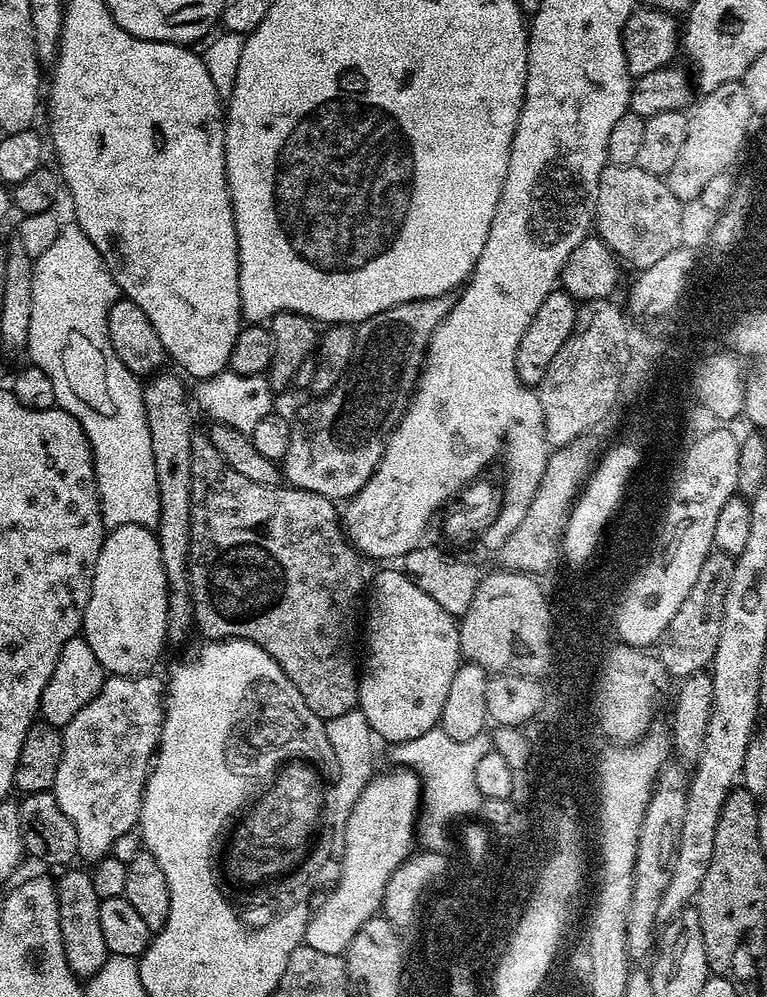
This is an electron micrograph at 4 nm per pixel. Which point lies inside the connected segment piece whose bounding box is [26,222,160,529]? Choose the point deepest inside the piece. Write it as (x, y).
(72, 288)

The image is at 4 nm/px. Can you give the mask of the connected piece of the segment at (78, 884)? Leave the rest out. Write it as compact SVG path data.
M75 868L65 869L60 878L57 877L56 897L58 898L59 929L62 931L63 950L66 952L66 962L70 970L77 979L89 980L97 973L106 962L109 951L105 944L105 938L100 924L100 899L94 891L94 884L91 875L84 869L74 870Z

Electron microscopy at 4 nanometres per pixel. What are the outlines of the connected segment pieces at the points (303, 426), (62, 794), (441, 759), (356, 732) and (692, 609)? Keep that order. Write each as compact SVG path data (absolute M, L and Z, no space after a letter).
M451 295L411 300L360 321L347 372L332 391L312 398L316 400L302 405L296 420L294 416L290 450L282 461L283 479L291 487L322 494L333 502L347 502L366 486L384 457L388 437L408 409L428 343L453 303Z
M156 674L109 675L96 697L82 706L71 722L63 725L62 762L58 766L54 793L58 806L77 830L78 856L81 861L101 860L111 853L114 842L118 842L122 834L133 831L139 825L144 787L148 784L148 773L152 771L154 757L160 746L165 707L166 684Z
M437 726L431 728L426 734L414 738L410 742L402 742L391 749L395 762L400 766L407 766L417 773L422 781L422 823L418 828L418 836L424 839L423 847L429 852L447 853L448 849L448 823L456 820L459 816L472 816L476 811L481 811L482 797L478 790L476 775L480 769L480 764L490 751L490 740L487 735L481 734L469 740L455 740L450 738L443 730Z
M359 710L338 714L338 718L325 723L324 729L326 738L330 738L330 750L334 750L336 781L327 789L322 820L326 828L328 824L328 844L333 848L332 852L340 854L344 848L344 827L347 819L350 818L350 812L358 802L359 795L374 777L374 770L372 770L374 733Z
M713 554L702 562L698 579L694 581L690 594L686 594L686 602L678 606L678 614L670 618L670 626L660 635L654 648L655 659L667 675L669 672L677 678L685 678L703 673L711 665L718 650L718 634L722 634L722 606L733 563L733 557L727 554Z

